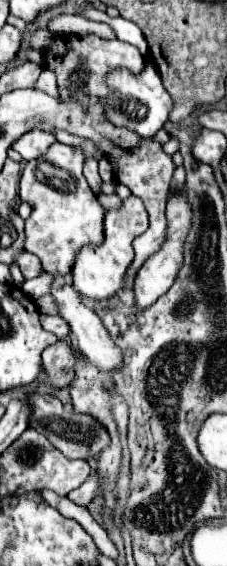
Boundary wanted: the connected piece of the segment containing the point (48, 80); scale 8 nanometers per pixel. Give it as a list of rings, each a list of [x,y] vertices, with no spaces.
[[[46,68],[42,70],[42,74],[38,78],[38,84],[34,84],[34,88],[42,90],[42,92],[46,92],[50,96],[60,96],[58,94],[58,86],[56,86],[56,76],[54,76],[52,70],[46,70]]]

